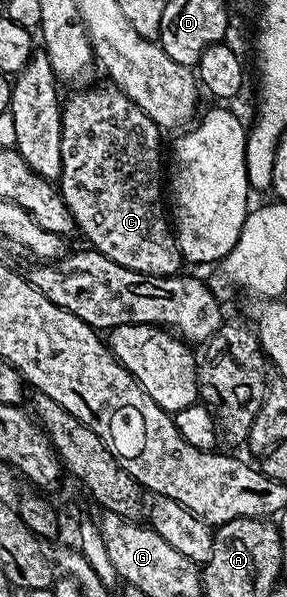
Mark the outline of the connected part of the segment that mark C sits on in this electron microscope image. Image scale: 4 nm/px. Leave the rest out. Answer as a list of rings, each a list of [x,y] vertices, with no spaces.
[[[95,87],[92,91],[79,91],[83,89],[75,89],[71,96],[62,100],[63,124],[61,125],[61,173],[57,180],[60,195],[63,196],[65,205],[69,209],[73,218],[78,234],[83,234],[88,239],[90,246],[94,250],[99,251],[105,257],[109,257],[113,261],[117,261],[117,265],[125,265],[125,269],[133,269],[142,275],[178,275],[184,266],[185,260],[179,254],[179,240],[175,238],[172,224],[163,216],[163,195],[165,199],[165,167],[163,171],[163,139],[161,136],[161,128],[158,127],[144,113],[144,111],[133,101],[129,101],[129,97],[125,97],[125,93],[121,93],[118,89],[110,89],[106,91],[103,87]]]

